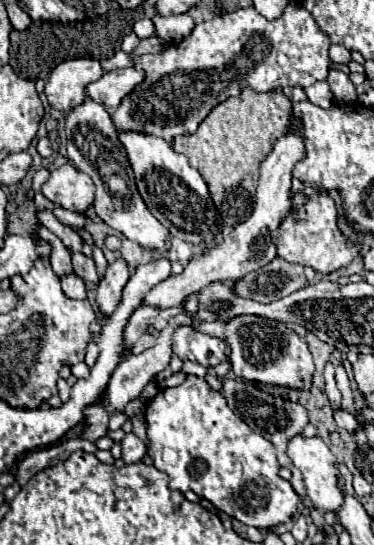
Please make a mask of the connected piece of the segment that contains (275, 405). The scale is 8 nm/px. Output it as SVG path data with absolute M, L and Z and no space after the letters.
M241 377L235 379L221 379L223 381L223 389L221 395L225 397L229 409L241 417L255 433L263 435L267 441L273 443L273 447L277 449L277 459L283 467L293 469L291 459L287 457L287 443L293 435L301 433L303 427L309 423L309 411L299 403L299 401L289 401L287 403L281 397L275 397L263 389L259 389L253 381L245 381Z

